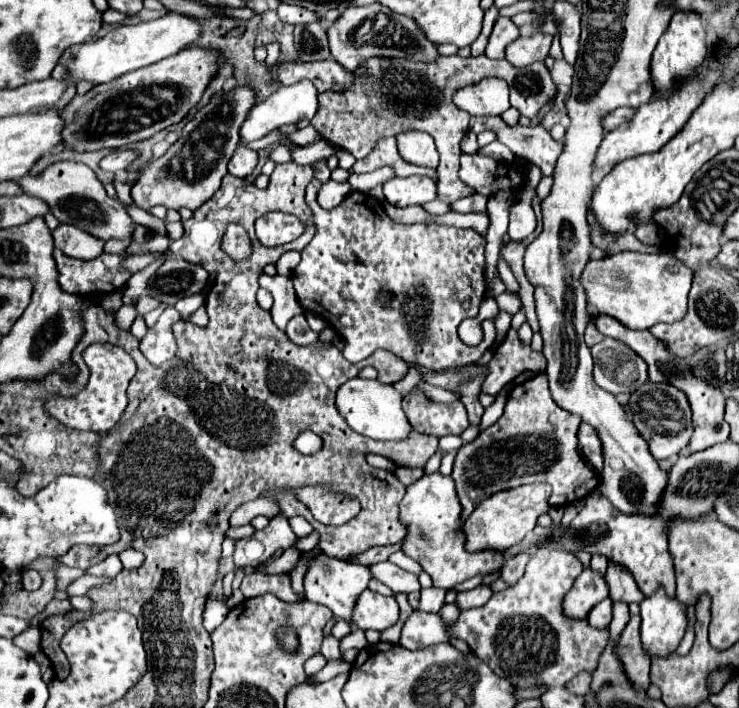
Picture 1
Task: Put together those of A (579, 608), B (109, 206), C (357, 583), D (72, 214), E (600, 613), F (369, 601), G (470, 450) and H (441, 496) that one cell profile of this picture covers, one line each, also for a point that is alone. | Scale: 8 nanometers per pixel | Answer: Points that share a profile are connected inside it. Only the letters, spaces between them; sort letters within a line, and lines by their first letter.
A
B D
C
E
F
G
H

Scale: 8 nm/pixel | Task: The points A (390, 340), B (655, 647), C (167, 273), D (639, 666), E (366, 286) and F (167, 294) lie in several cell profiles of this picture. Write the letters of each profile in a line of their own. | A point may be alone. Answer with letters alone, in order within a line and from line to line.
A E
B
C F
D

